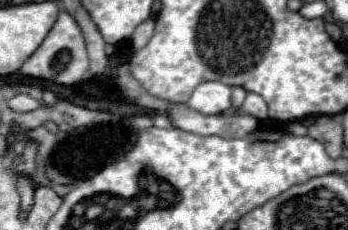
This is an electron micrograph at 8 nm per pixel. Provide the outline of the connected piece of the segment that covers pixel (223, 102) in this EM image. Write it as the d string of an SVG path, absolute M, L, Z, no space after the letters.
M203 82L195 88L187 106L201 114L221 114L231 108L231 86L223 82Z

